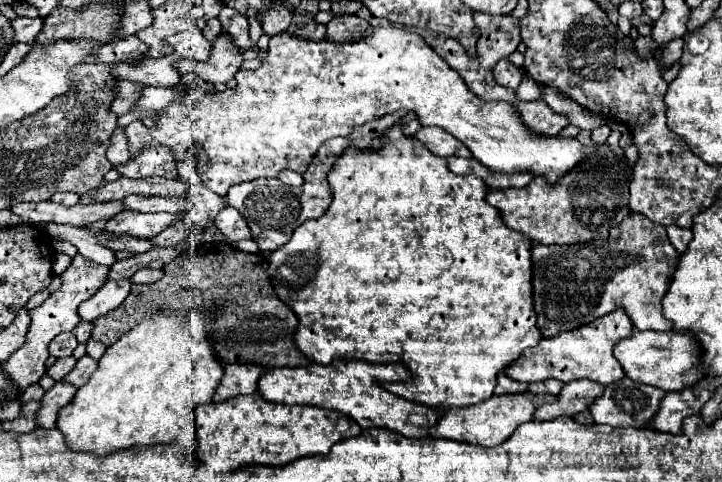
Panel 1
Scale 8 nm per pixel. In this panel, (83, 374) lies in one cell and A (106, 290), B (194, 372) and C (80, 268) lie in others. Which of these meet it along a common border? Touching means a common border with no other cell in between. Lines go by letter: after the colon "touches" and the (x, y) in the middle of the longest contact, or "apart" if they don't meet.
A: apart
B: touches (90, 376)
C: apart

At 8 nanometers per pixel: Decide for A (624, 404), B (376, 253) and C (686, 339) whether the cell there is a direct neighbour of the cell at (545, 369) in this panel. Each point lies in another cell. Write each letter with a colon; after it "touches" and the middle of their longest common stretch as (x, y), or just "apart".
A: touches (614, 381)
B: touches (520, 354)
C: touches (615, 357)

